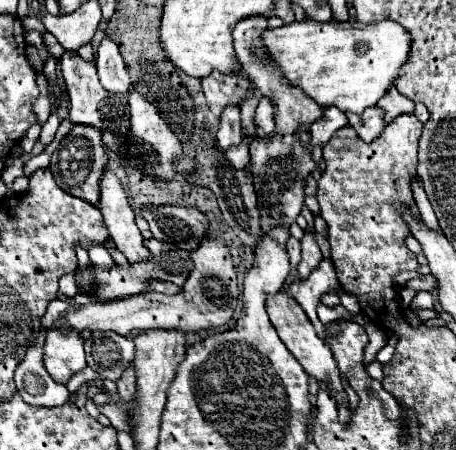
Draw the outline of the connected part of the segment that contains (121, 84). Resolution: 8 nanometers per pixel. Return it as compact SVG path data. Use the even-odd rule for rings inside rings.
M106 34L96 52L96 68L104 88L116 94L128 94L128 88L132 82L130 82L124 58L118 52L116 42L112 42Z

